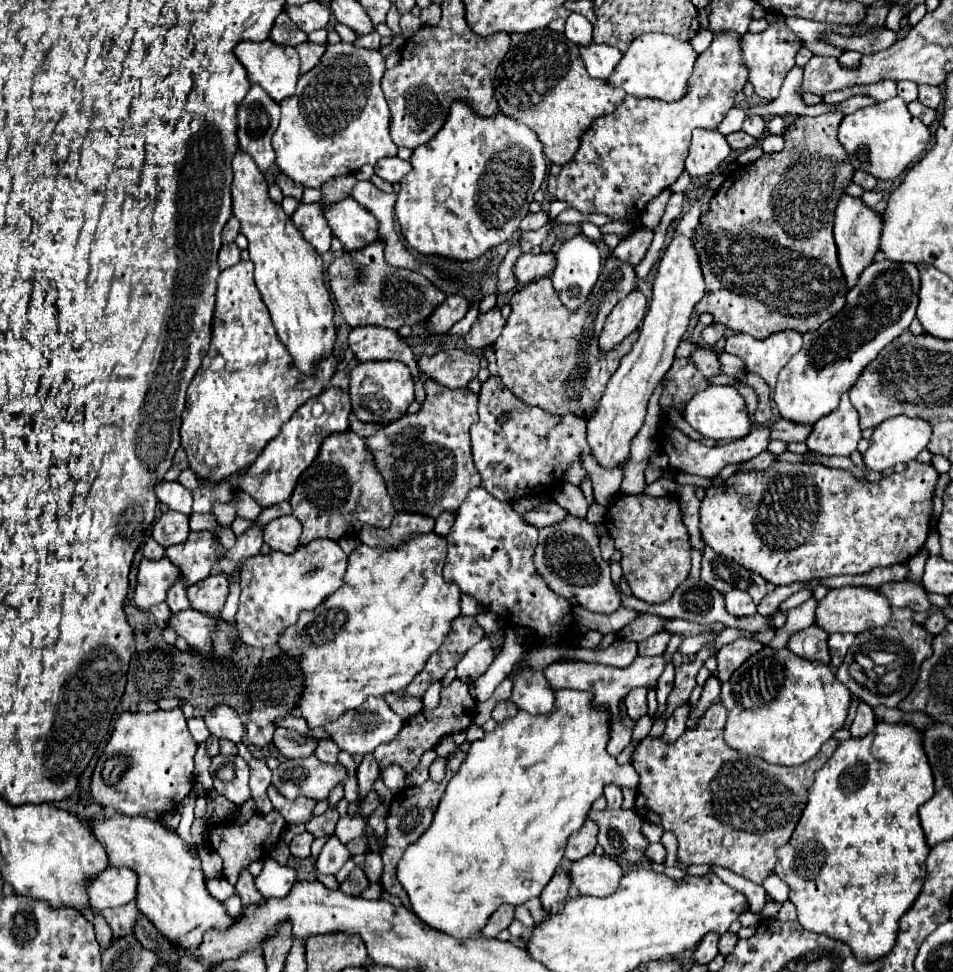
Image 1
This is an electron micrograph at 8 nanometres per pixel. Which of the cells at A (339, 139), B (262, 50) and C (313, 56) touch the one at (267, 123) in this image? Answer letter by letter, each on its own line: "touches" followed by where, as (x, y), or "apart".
A: touches (274, 132)
B: touches (266, 92)
C: apart

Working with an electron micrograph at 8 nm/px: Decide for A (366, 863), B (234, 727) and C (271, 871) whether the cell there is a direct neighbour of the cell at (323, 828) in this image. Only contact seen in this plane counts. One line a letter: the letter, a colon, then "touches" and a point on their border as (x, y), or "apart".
A: apart
B: apart
C: apart

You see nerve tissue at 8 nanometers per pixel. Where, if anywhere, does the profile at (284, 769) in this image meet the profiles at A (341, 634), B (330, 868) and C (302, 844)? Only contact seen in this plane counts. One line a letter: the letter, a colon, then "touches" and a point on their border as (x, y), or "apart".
A: apart
B: apart
C: apart

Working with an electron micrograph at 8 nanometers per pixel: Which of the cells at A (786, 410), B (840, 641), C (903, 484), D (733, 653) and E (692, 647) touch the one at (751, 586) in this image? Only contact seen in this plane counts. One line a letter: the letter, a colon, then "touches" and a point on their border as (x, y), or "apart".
A: apart
B: apart
C: touches (740, 565)
D: apart
E: apart

